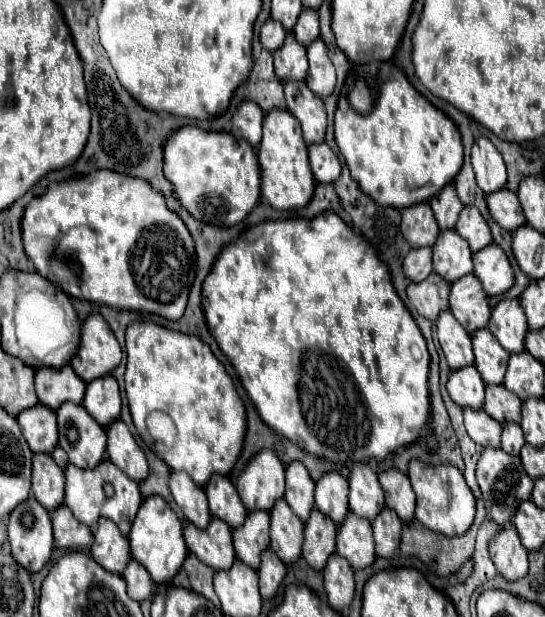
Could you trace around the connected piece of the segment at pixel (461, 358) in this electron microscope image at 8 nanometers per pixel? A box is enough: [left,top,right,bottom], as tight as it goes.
[437,311,475,371]

